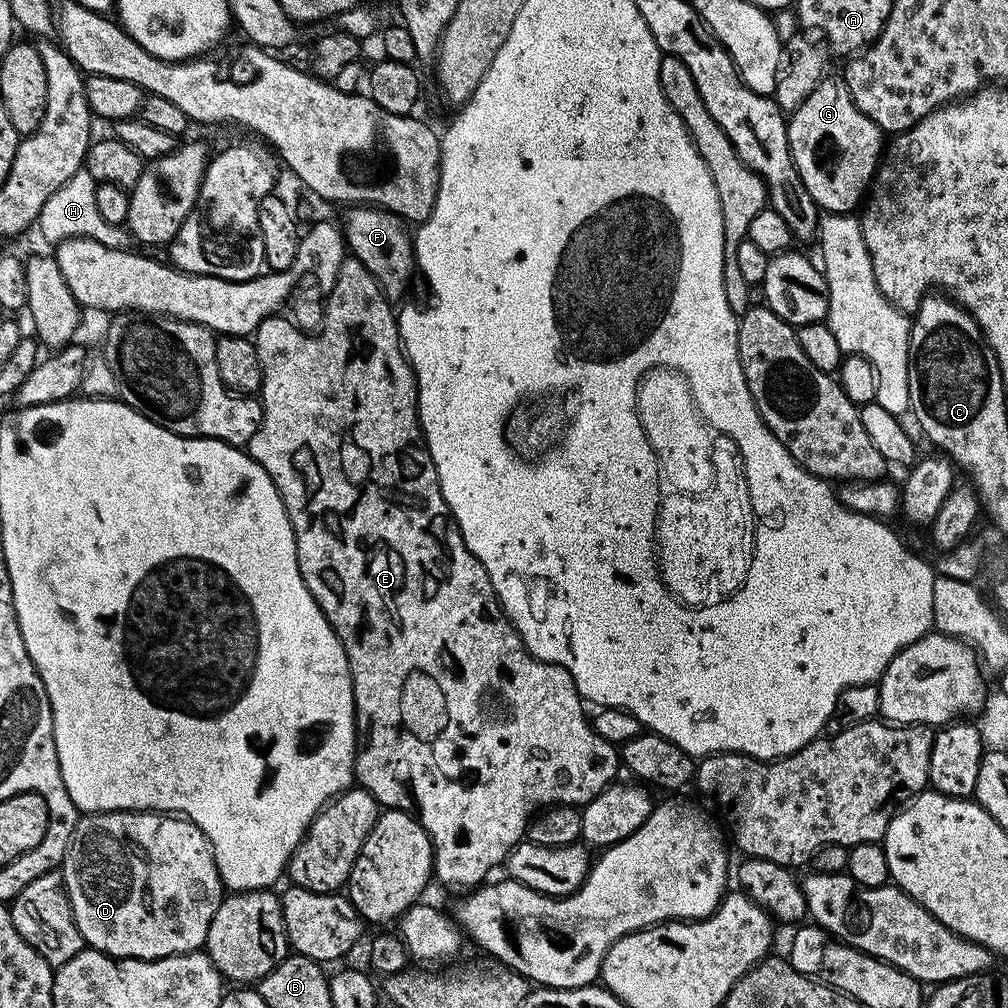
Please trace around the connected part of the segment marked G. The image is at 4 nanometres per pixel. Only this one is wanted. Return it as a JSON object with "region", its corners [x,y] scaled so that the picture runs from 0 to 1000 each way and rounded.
{"region":[[[828,73],[818,77],[785,112],[782,140],[788,165],[810,205],[817,210],[839,211],[858,197],[879,143],[873,126],[847,105],[839,81]]]}

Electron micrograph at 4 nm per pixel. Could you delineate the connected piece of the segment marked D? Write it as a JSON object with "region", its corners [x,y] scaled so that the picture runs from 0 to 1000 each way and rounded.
{"region":[[[88,806],[80,809],[67,836],[67,845],[63,849],[62,864],[63,877],[67,881],[67,893],[71,897],[71,906],[84,938],[88,941],[103,944],[106,948],[114,948],[121,952],[160,952],[166,948],[176,948],[182,944],[201,941],[204,927],[208,923],[208,915],[224,888],[224,882],[222,876],[218,874],[216,859],[212,855],[212,847],[204,827],[200,827],[200,823],[196,823],[196,819],[192,819],[189,813],[162,806]]]}

